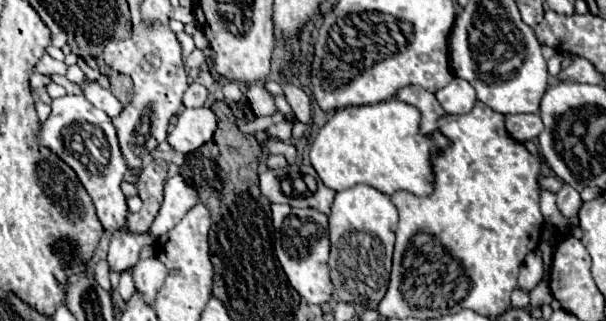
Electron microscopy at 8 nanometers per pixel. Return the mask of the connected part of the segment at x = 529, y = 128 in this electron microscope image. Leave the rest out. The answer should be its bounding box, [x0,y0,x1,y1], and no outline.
[505,114,543,142]

